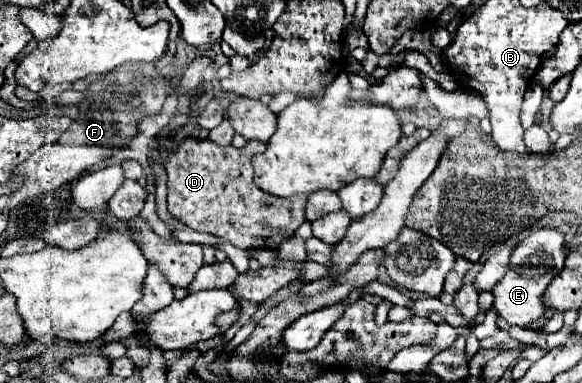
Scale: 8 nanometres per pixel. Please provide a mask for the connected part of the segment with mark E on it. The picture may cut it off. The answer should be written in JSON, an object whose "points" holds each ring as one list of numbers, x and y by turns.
{"points":[[537,229,511,251,507,275,491,289,495,297,493,309,507,325,525,327,527,323,533,323,543,315,543,291,547,289,551,279,563,269,565,263,565,253,561,251,563,243,563,233,555,229]]}

